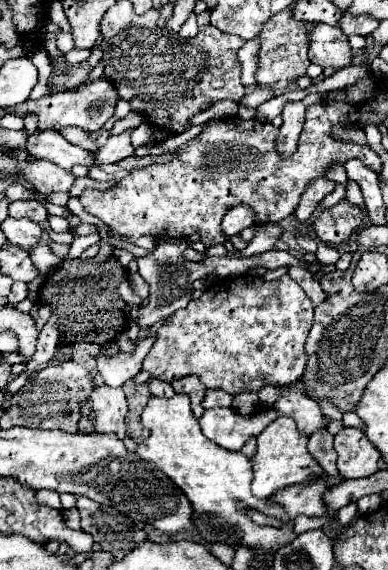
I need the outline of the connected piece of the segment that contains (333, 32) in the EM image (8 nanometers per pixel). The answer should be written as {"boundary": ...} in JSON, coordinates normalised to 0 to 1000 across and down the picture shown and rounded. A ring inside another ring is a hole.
{"boundary":[[[814,40],[799,51],[799,68],[804,72],[794,100],[804,111],[825,118],[856,118],[861,125],[907,114],[907,82],[897,75],[897,65],[876,54],[876,47]]]}

